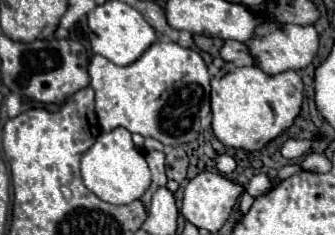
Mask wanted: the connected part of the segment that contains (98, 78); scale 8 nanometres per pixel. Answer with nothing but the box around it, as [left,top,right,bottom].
[88,42,210,144]

